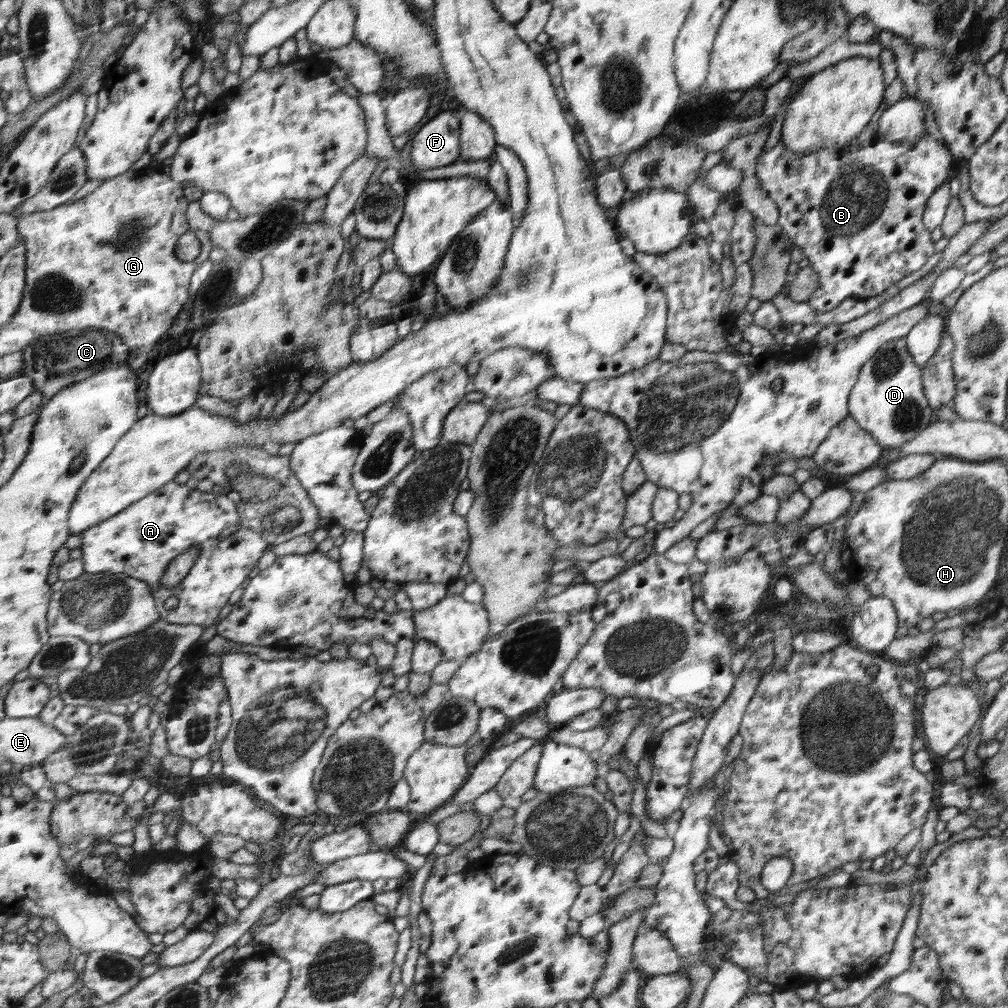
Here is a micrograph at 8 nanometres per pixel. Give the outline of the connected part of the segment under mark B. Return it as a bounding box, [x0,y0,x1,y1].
[756,121,952,314]

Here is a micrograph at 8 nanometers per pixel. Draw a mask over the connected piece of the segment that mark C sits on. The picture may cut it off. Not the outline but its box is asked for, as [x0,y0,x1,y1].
[22,328,131,401]

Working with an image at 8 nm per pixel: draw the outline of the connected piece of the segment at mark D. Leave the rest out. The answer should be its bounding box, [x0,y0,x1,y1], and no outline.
[850,337,932,449]

